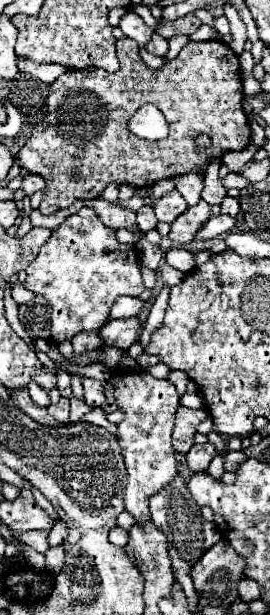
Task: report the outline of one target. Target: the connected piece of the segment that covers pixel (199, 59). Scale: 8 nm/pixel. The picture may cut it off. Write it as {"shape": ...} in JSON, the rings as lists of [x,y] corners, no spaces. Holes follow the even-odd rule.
{"shape":[[[122,38],[116,42],[116,54],[120,60],[120,70],[116,74],[110,74],[98,68],[86,68],[86,70],[62,74],[54,84],[46,84],[48,86],[46,112],[42,112],[44,116],[40,124],[34,126],[32,136],[16,154],[18,166],[22,170],[42,176],[48,184],[46,200],[40,204],[42,214],[52,214],[60,208],[68,208],[76,200],[98,198],[100,192],[110,182],[144,188],[144,186],[152,186],[158,180],[180,176],[184,172],[202,174],[204,168],[212,160],[220,158],[224,152],[242,150],[250,142],[250,124],[242,108],[242,80],[240,80],[238,56],[224,42],[218,42],[218,40],[188,42],[176,60],[166,62],[158,70],[148,68],[140,60],[138,46],[130,38]],[[146,102],[152,102],[162,110],[162,114],[168,114],[168,128],[170,128],[168,138],[150,142],[128,132],[126,126],[130,118]],[[198,134],[206,134],[212,140],[208,150],[200,150],[200,152],[194,150],[198,148],[194,142]]]}

